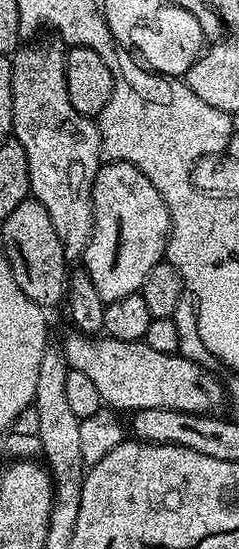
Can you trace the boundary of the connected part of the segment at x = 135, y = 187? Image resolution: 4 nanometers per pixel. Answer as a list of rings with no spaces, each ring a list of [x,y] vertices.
[[[111,160],[99,167],[92,186],[92,206],[94,207],[94,229],[92,239],[86,247],[84,271],[90,276],[92,285],[105,302],[124,298],[128,294],[141,289],[144,278],[148,278],[148,270],[152,266],[163,263],[166,254],[166,242],[170,239],[170,215],[164,198],[160,198],[160,190],[123,160]]]

